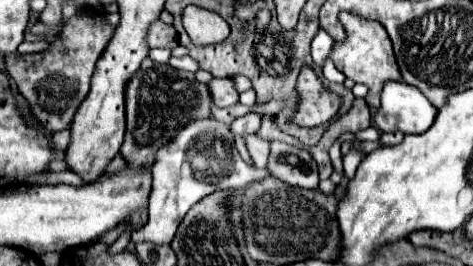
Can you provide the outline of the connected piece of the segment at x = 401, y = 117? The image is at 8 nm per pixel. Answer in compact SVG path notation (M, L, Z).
M387 81L381 91L381 107L373 121L381 133L401 131L419 135L433 125L435 117L437 109L419 89L403 81Z

